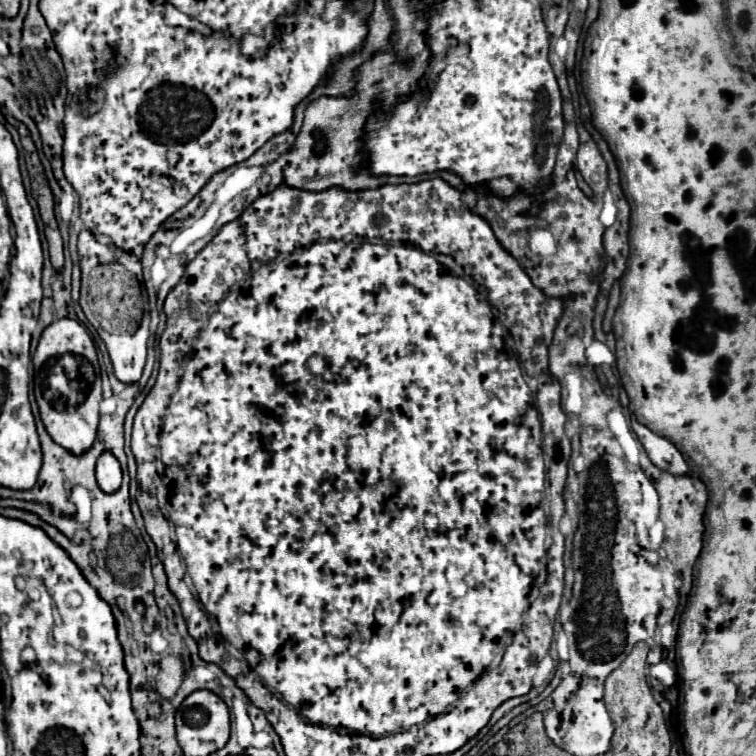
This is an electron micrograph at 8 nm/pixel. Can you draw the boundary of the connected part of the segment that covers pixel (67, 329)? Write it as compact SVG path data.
M75 319L53 321L39 339L33 355L35 365L35 399L49 435L67 451L81 455L97 435L101 403L101 371L97 351L85 327Z

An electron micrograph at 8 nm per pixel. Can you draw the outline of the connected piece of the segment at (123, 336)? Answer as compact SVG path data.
M144 312L135 329L127 333L103 333L97 331L105 341L115 377L123 383L135 383L143 373L147 359L147 340L150 336L150 316Z

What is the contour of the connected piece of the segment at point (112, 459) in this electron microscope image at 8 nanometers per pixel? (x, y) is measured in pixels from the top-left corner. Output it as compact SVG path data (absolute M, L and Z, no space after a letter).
M103 451L103 455L97 459L97 483L107 493L119 489L121 465L111 451Z

